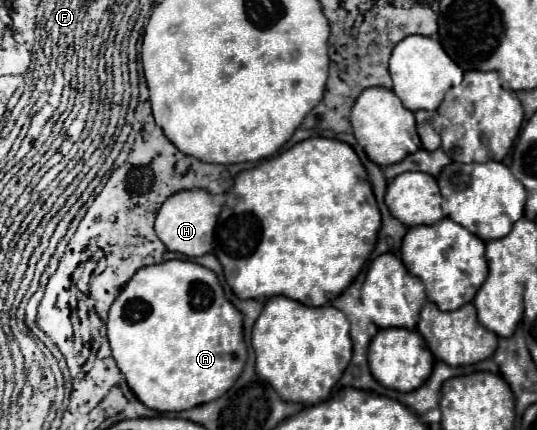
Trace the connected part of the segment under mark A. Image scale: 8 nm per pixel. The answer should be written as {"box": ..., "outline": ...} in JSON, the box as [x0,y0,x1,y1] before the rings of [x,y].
{"box":[107,259,247,413],"outline":[[[169,259],[141,267],[113,301],[107,319],[107,337],[117,367],[137,399],[159,413],[183,411],[225,395],[243,371],[247,347],[243,341],[243,313],[225,297],[217,275],[187,259]]]}

